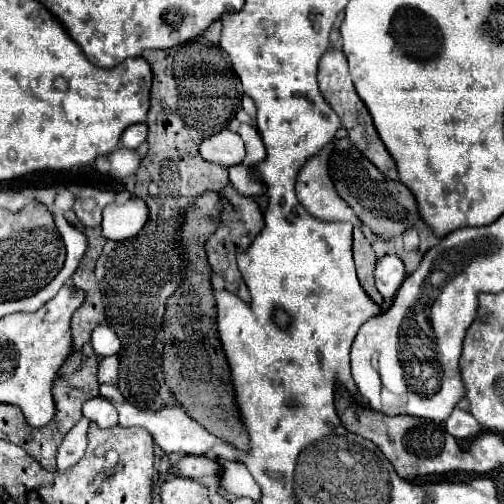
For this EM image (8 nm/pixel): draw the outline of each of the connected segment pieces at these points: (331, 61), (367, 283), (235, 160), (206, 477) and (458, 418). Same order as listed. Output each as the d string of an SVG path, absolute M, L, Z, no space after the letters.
M331 49L327 51L321 61L319 61L319 73L317 73L317 81L319 81L319 91L321 95L325 97L325 101L331 105L331 109L339 115L343 127L347 129L349 133L349 139L351 143L363 151L363 155L367 155L367 159L371 159L371 163L393 163L389 151L385 149L383 141L379 139L375 127L373 127L373 121L371 121L371 115L365 107L365 103L359 99L359 95L355 93L353 89L353 83L351 83L351 77L349 77L349 69L347 69L347 59L345 55L339 51L339 49Z
M359 227L353 229L353 259L355 259L357 277L359 277L361 287L377 305L383 305L385 299L381 297L381 293L377 291L377 287L373 283L373 269L375 269L377 257L375 257L375 251L371 249L371 243L365 239L365 235L361 233Z
M223 129L217 135L205 139L199 145L199 153L205 161L211 161L211 163L217 163L223 167L233 167L233 165L243 163L245 143L237 133Z
M187 455L181 457L175 467L179 469L179 473L183 477L191 477L197 479L199 483L203 483L209 489L219 489L219 477L221 477L221 465L217 459L213 457L205 457L205 455Z
M453 409L453 413L445 421L445 429L455 439L465 439L477 436L481 431L481 426L467 411Z

